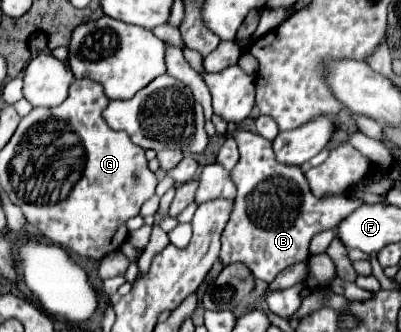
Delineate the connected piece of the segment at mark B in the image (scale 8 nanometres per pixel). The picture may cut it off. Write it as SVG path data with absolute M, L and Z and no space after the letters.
M261 115L257 119L257 133L245 129L237 129L233 133L241 153L239 163L231 171L237 185L237 197L231 219L221 235L219 257L225 265L237 261L247 263L257 279L271 283L285 267L309 257L309 241L315 233L335 229L339 221L343 221L363 201L355 195L333 195L327 199L317 199L309 191L307 179L299 167L287 167L275 161L271 141L277 137L279 127L269 115Z

